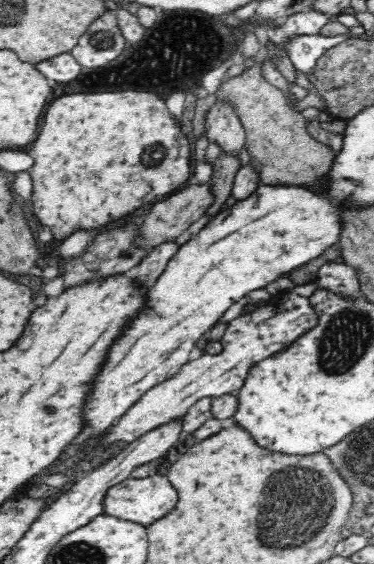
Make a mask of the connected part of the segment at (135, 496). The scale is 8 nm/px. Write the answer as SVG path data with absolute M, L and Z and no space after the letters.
M160 474L147 478L126 478L123 482L111 486L103 498L103 513L117 519L149 526L155 520L169 514L177 504L177 492L166 476Z

